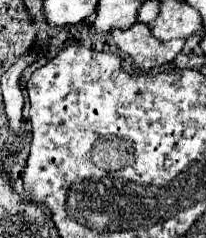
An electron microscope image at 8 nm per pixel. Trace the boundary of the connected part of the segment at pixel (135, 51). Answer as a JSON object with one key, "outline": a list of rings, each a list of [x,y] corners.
{"outline":[[[136,23],[126,31],[120,29],[112,31],[112,39],[116,47],[132,59],[132,65],[142,71],[148,71],[162,63],[170,63],[182,51],[184,45],[182,39],[176,41],[156,39],[150,27],[144,23]]]}

